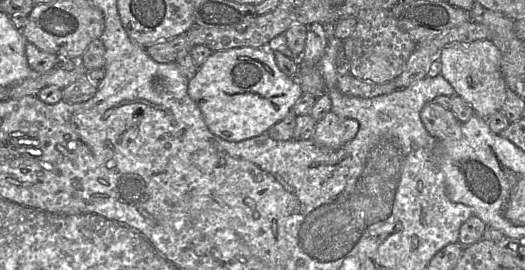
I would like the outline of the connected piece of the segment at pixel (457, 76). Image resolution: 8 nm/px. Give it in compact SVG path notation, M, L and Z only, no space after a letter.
M492 40L451 43L440 50L440 75L453 87L455 94L472 107L474 114L486 119L501 110L508 91L501 72L501 58L502 52Z

